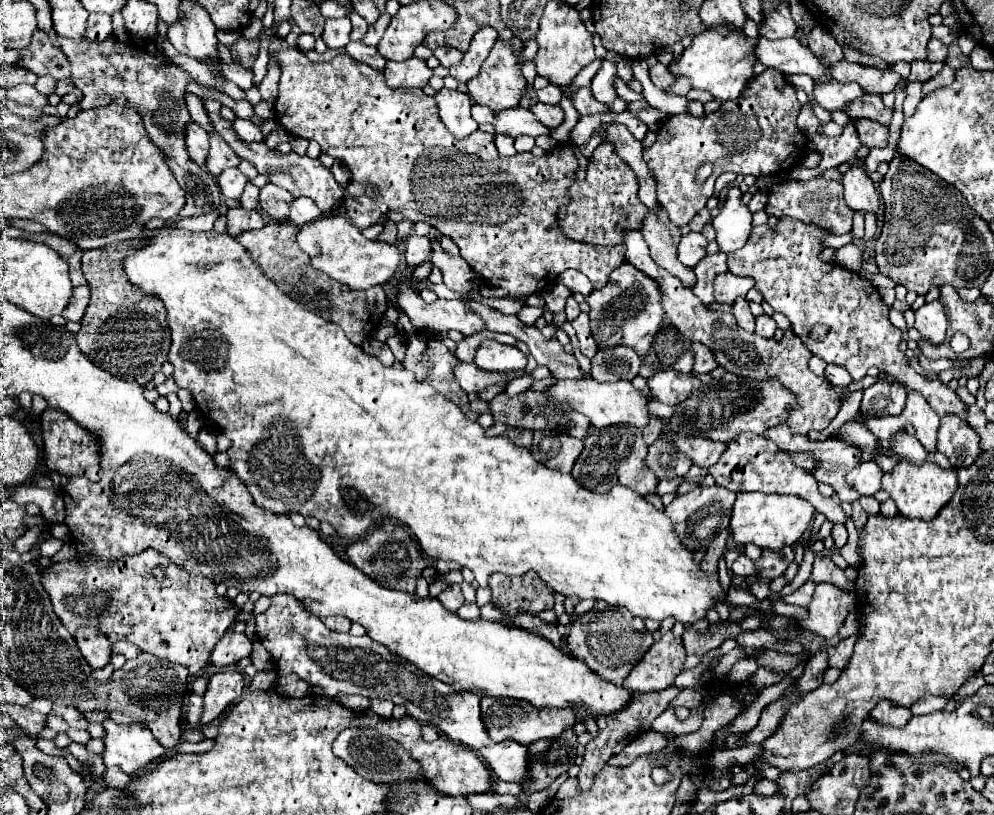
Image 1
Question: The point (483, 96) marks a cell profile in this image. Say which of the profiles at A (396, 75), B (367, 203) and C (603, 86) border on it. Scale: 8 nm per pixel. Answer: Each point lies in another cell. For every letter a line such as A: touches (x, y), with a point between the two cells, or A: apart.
A: apart
B: apart
C: apart

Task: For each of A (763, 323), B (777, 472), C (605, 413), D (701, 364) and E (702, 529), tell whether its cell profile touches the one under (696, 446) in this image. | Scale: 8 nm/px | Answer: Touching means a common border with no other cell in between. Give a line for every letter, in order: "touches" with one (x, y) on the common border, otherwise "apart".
A: apart
B: touches (719, 459)
C: apart
D: apart
E: apart

